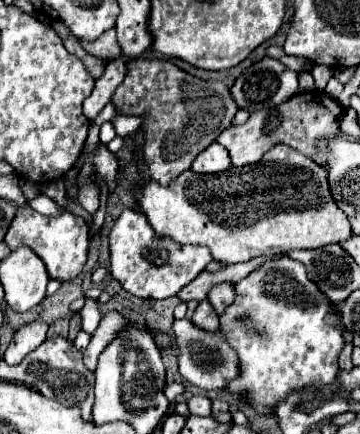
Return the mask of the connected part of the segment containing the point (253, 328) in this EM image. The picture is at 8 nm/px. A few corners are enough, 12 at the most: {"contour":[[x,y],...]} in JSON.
{"contour":[[290,257],[234,287],[228,385],[258,413],[334,383],[340,319]]}

